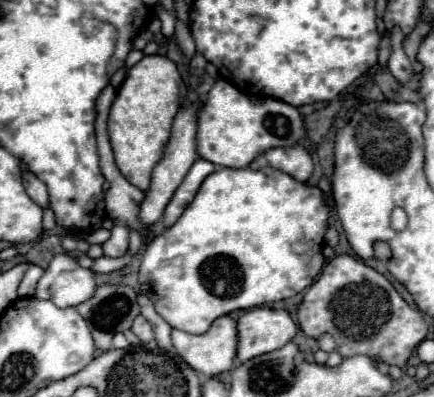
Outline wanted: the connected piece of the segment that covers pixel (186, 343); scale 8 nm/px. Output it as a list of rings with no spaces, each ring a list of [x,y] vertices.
[[[229,315],[219,317],[205,335],[191,335],[173,329],[177,353],[205,377],[217,377],[235,365],[237,357],[237,321]]]

